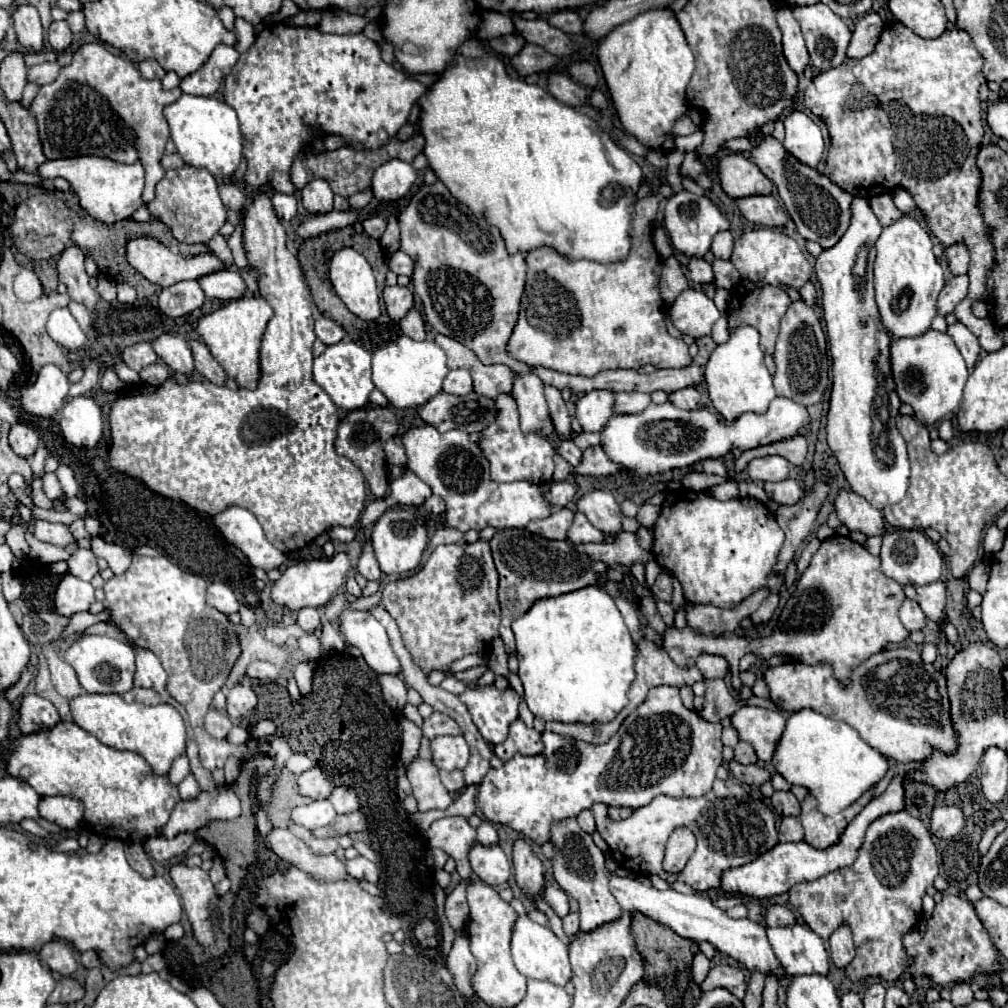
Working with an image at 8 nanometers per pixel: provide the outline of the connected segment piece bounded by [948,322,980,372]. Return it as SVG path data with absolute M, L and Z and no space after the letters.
M956 322L954 326L948 326L948 336L954 340L954 344L958 346L960 354L964 356L966 360L966 366L968 370L972 372L974 370L974 364L978 360L978 354L980 354L980 344L978 344L978 338L960 322Z

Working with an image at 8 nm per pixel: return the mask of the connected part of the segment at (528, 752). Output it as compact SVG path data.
M514 720L510 724L508 738L502 744L494 746L494 754L500 760L510 760L510 756L514 756L518 752L524 756L534 756L542 750L544 750L544 746L540 740L540 732L536 732L534 728L528 728L522 720Z

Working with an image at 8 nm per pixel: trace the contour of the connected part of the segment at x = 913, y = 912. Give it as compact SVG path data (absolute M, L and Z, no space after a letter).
M900 810L884 814L868 826L854 864L812 882L794 884L788 894L790 904L822 940L828 940L840 926L850 926L856 956L848 964L846 976L852 982L866 978L896 982L908 964L902 934L922 918L922 896L936 876L938 858L928 826Z

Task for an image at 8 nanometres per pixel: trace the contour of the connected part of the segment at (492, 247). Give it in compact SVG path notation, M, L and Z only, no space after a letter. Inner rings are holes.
M442 182L424 184L424 186L412 196L410 204L400 212L398 224L400 224L400 232L402 232L402 250L404 250L408 256L412 256L412 260L414 260L414 264L416 264L416 270L414 270L414 274L412 274L412 282L414 282L414 292L422 298L424 312L426 312L426 320L428 320L428 322L432 324L432 328L438 330L440 334L450 336L450 338L454 338L454 340L466 344L484 364L504 364L504 366L508 366L508 368L516 374L512 396L514 396L516 402L518 402L518 410L520 410L520 428L522 428L524 432L544 432L544 434L552 440L552 430L554 430L554 426L552 426L552 420L550 420L550 414L548 414L548 406L546 406L546 400L544 400L544 386L542 386L542 380L534 374L532 366L528 366L528 364L524 364L524 362L520 362L520 360L516 360L516 358L512 358L512 356L508 354L508 350L506 350L508 340L510 340L510 336L512 336L512 332L514 332L514 326L516 326L516 320L518 320L518 306L520 306L520 298L522 298L522 292L524 292L524 276L526 276L526 262L524 262L524 256L522 256L520 252L510 256L510 254L506 252L506 248L504 248L504 240L502 240L498 228L490 226L484 218L476 216L468 206L464 206L462 202L458 202L458 200L448 192L448 188L446 188Z

